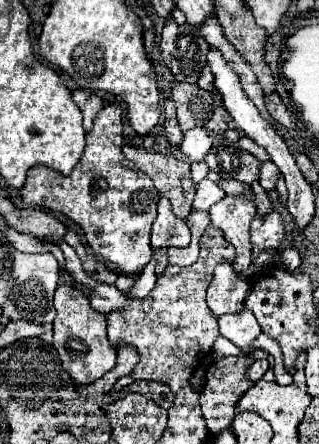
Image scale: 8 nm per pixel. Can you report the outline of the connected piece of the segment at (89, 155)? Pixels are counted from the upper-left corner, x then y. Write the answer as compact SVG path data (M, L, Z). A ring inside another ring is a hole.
M118 104L104 106L98 112L92 130L86 134L86 150L70 176L56 174L56 170L48 166L32 166L20 194L26 206L48 208L76 222L96 256L102 256L104 260L114 264L118 272L132 276L152 260L152 250L168 246L184 248L190 242L190 228L186 226L186 220L174 216L174 212L170 210L170 202L158 196L158 190L144 172L130 170L124 164L120 114L122 110Z

